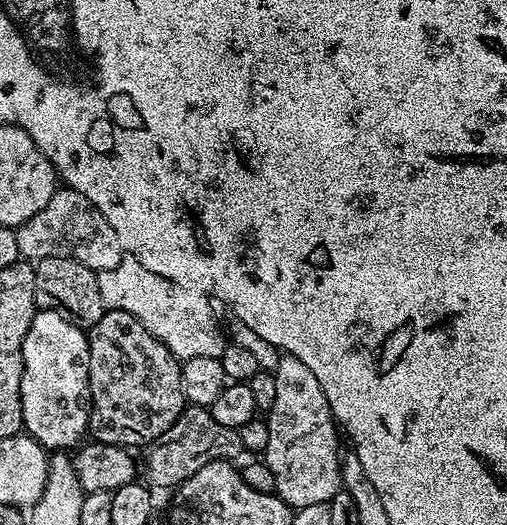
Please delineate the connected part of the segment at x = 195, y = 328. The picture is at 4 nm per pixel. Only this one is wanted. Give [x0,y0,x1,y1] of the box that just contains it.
[96,256,228,362]

